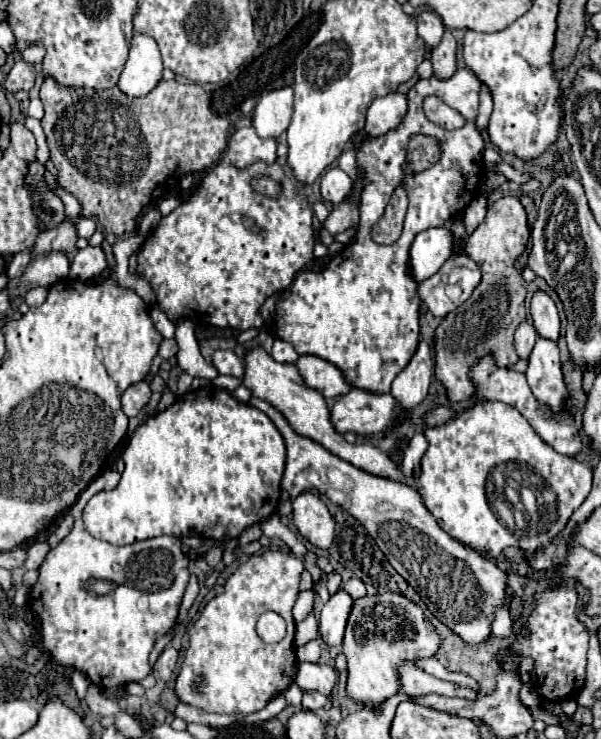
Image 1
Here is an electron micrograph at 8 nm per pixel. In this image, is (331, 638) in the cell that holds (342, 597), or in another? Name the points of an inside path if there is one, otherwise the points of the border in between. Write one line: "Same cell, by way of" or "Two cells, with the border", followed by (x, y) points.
Same cell, by way of (335, 627)

